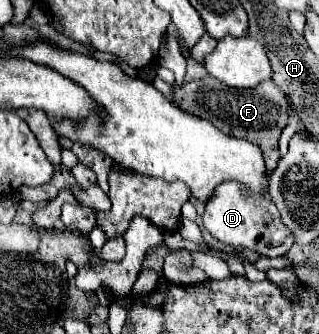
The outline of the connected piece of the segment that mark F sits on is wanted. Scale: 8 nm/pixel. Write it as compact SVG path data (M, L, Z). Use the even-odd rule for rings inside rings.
M206 76L202 80L194 80L194 82L180 86L174 92L172 102L190 114L206 118L214 126L220 126L220 130L228 136L244 138L244 140L260 146L264 152L268 172L272 172L276 168L276 162L280 160L278 140L280 140L284 126L288 124L290 102L288 102L286 94L272 80L266 80L256 88L238 90L238 88L228 88L226 84L218 82L212 76Z

